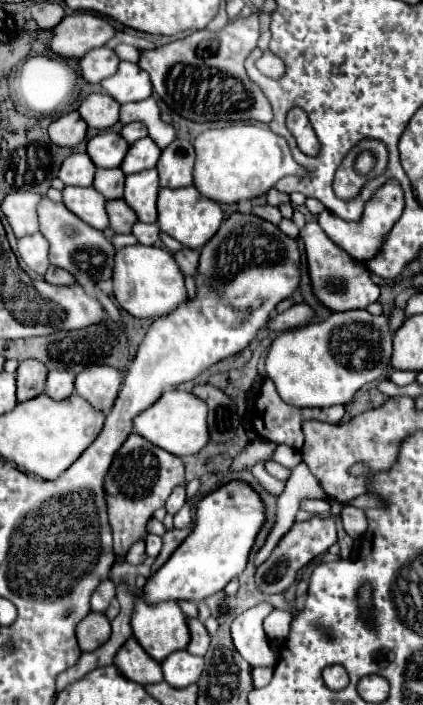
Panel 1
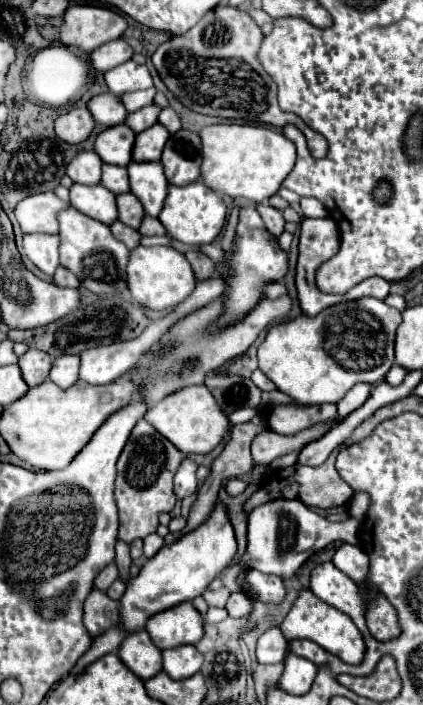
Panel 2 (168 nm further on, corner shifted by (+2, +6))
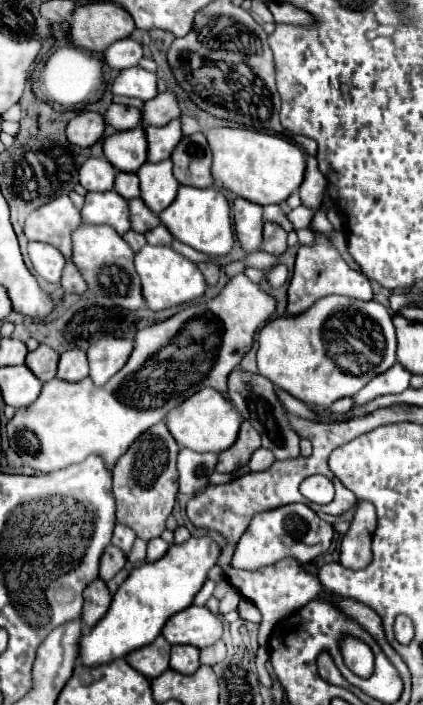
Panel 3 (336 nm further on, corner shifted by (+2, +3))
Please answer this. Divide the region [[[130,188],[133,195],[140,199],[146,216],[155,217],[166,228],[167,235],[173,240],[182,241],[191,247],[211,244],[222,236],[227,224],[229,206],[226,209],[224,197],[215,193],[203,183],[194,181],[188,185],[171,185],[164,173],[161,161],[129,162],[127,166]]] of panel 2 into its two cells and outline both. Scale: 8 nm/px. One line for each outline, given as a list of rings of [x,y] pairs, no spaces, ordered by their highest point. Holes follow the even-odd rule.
[[[161,161],[129,162],[127,166],[130,188],[140,199],[146,216],[158,218],[168,196],[169,181]]]
[[[202,180],[183,186],[169,184],[168,196],[158,219],[173,240],[191,247],[211,244],[220,239],[227,224],[229,206],[226,209],[224,201],[226,199],[221,194],[212,191]]]

